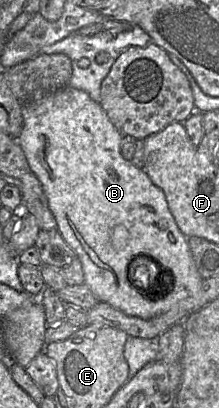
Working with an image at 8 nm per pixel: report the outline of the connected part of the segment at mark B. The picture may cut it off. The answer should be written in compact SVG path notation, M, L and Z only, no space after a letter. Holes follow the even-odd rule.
M66 86L57 91L47 93L37 97L36 99L24 103L23 110L23 127L22 131L17 138L18 143L21 145L29 166L34 174L37 176L42 184L43 191L48 200L48 206L57 222L57 230L62 235L67 244L75 251L77 257L82 263L84 273L84 284L86 284L99 302L105 302L117 308L124 313L139 317L142 319L151 319L168 312L174 305L182 300L190 298L197 294L202 287L203 278L201 277L196 264L194 262L192 253L189 248L188 238L180 231L175 219L169 209L168 202L164 192L154 185L146 172L137 168L130 161L127 161L121 153L121 144L124 139L122 133L114 126L109 119L107 113L102 108L100 103L95 102L87 92ZM139 256L151 257L154 261L160 263L161 278L167 280L168 285L164 289L158 290L163 286L163 280L153 288L145 288L142 290L138 288L130 278L130 267L135 258Z

